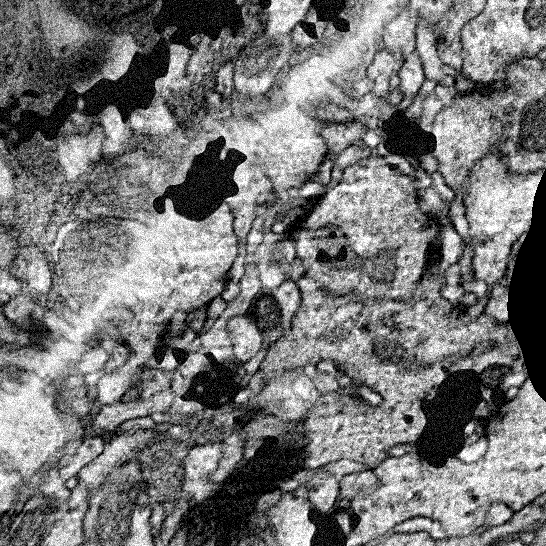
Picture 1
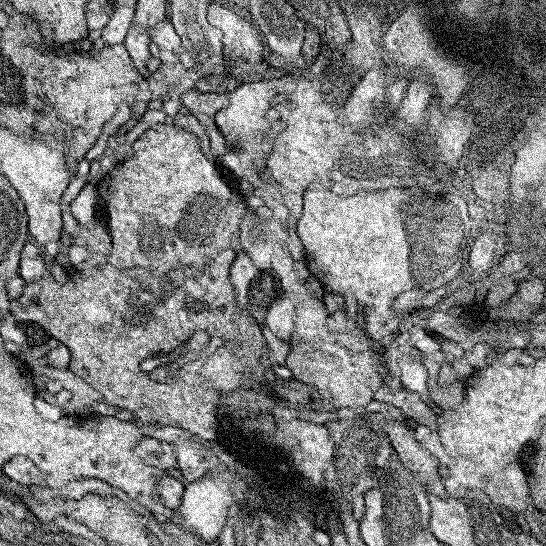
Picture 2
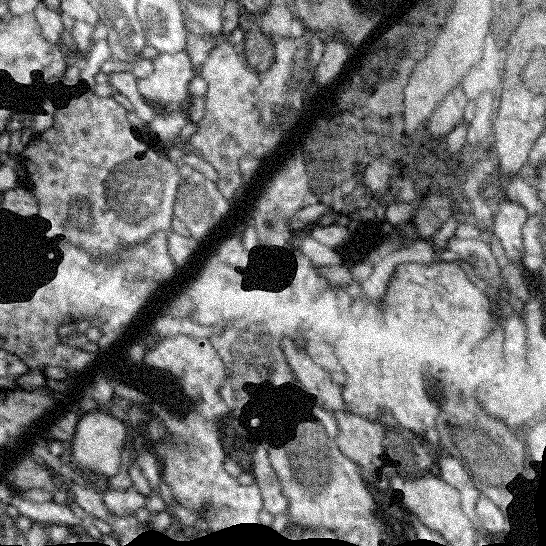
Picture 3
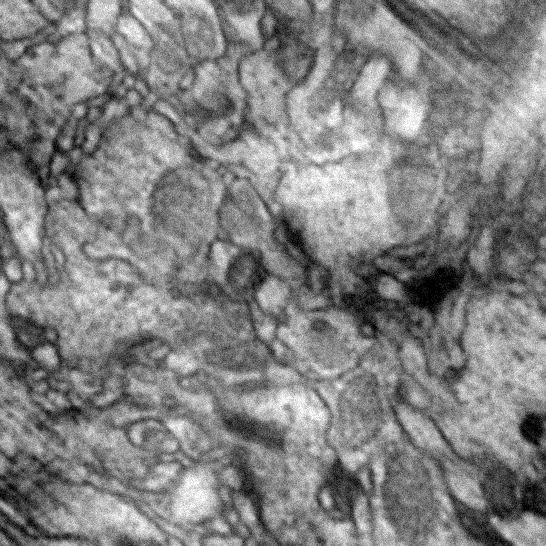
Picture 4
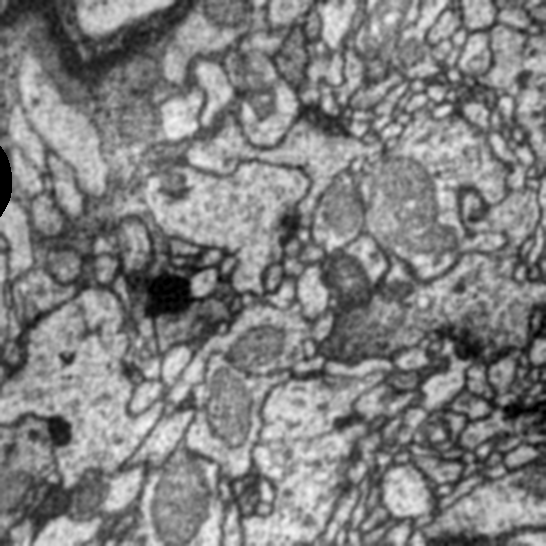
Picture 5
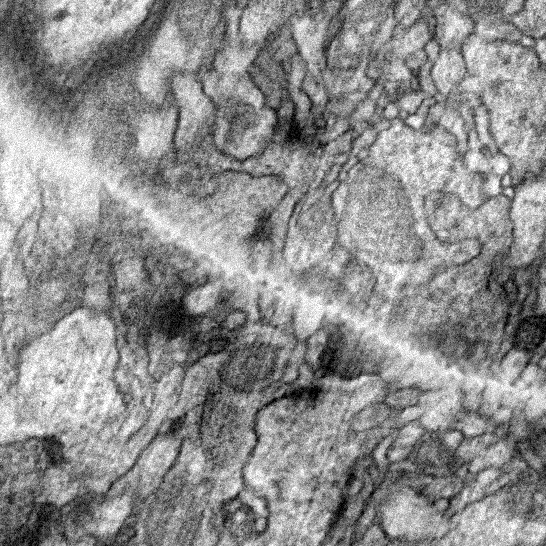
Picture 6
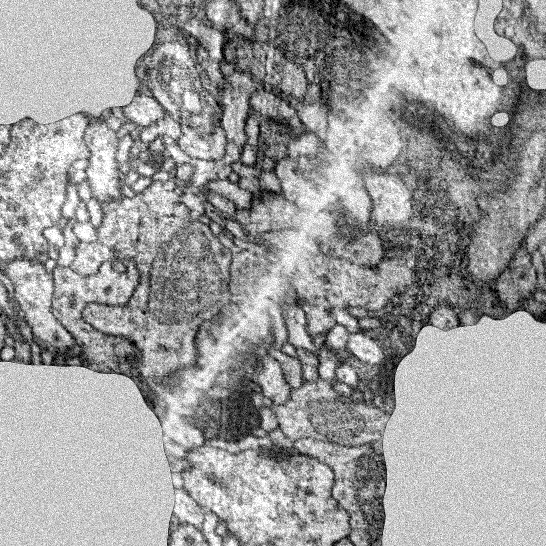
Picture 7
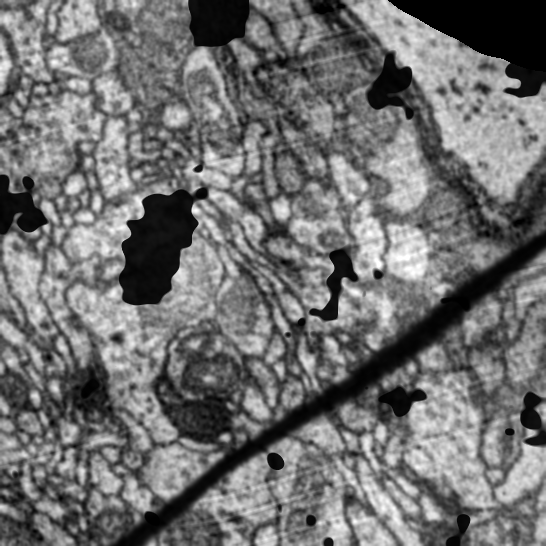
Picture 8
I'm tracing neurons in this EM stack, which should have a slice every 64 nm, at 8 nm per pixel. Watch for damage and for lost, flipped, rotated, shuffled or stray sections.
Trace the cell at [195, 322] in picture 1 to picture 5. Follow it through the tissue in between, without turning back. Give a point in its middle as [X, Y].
[273, 278]

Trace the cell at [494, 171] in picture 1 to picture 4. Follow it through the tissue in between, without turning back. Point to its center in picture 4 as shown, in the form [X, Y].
[11, 185]

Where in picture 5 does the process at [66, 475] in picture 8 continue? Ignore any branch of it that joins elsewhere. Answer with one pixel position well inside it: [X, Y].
[502, 372]

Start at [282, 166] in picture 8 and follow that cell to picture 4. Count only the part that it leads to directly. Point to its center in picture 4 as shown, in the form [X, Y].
[295, 60]

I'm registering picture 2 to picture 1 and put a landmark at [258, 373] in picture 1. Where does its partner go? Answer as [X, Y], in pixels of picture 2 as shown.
[267, 348]

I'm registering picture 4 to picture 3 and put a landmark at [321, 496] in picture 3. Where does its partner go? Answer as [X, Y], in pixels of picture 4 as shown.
[419, 533]

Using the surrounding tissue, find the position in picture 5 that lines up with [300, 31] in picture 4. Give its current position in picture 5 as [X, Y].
[281, 27]

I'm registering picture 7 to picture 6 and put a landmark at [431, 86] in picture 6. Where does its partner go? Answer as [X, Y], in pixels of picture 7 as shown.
[119, 151]

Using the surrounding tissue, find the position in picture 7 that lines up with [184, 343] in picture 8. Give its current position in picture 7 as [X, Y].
[210, 335]

